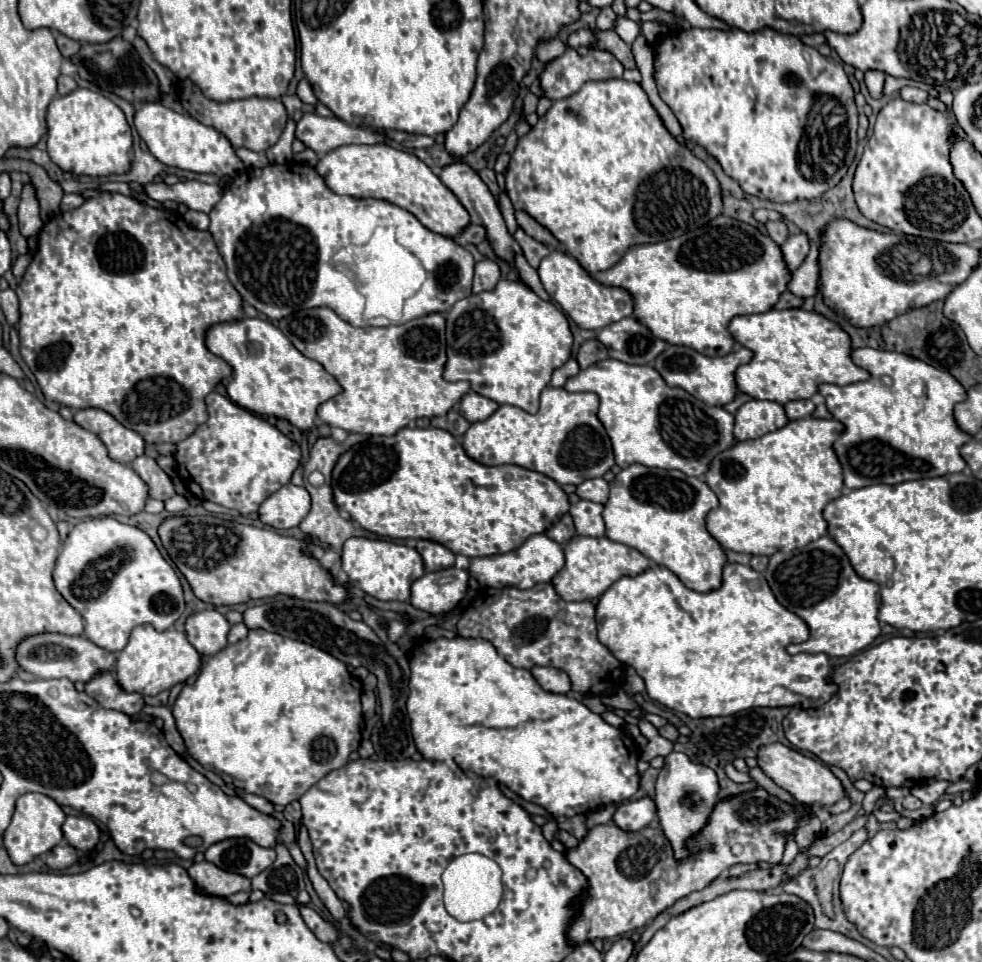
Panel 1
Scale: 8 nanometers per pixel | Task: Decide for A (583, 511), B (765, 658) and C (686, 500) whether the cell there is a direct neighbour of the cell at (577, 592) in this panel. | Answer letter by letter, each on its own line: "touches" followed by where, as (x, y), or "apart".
A: touches (589, 535)
B: touches (621, 577)
C: touches (629, 547)

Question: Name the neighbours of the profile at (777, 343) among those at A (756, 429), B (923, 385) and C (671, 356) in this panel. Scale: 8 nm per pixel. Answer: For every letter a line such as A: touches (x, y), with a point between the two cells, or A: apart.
A: touches (768, 400)
B: touches (848, 383)
C: touches (741, 364)

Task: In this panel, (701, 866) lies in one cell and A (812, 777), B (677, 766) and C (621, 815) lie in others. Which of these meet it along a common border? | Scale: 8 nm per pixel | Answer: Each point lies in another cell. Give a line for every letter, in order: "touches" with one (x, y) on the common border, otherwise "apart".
A: touches (805, 803)
B: touches (687, 838)
C: touches (626, 829)

